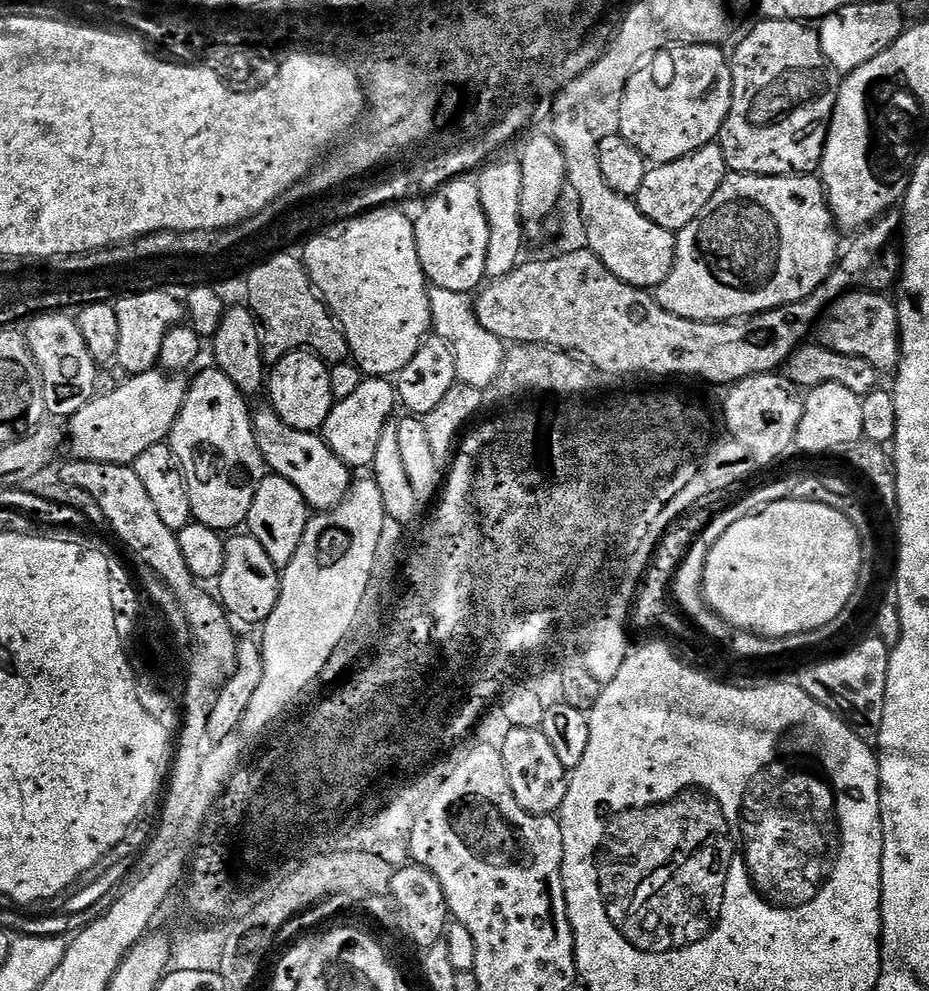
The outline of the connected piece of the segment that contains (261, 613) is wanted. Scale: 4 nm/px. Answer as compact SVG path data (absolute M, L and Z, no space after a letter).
M240 534L229 535L224 540L224 565L218 577L218 585L220 584L218 599L224 605L225 613L233 621L241 620L244 624L260 626L270 618L270 614L279 600L282 572L281 569L274 566L274 562L270 562L270 554L266 554L266 550L262 550L262 542L258 542L251 534L236 535Z

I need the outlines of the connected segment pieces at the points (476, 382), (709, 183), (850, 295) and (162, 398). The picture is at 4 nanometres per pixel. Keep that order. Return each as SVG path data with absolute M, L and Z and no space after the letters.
M429 287L428 297L435 335L440 336L442 342L450 346L450 350L454 350L457 381L481 390L487 390L491 384L493 387L499 381L500 371L504 365L505 341L490 334L490 330L486 330L486 326L478 322L476 305L469 293Z
M713 142L702 146L696 152L686 154L669 164L658 164L649 167L646 178L642 178L642 190L635 196L636 205L650 222L658 222L658 226L667 232L679 234L718 194L718 186L722 186L725 176L729 175L726 158L722 154L719 143Z
M867 290L846 292L829 307L822 323L819 325L823 343L838 354L850 354L854 358L866 358L876 367L877 373L895 373L900 367L900 319L896 313L895 303L887 300L887 295Z
M164 370L137 372L127 377L128 381L117 383L114 394L96 396L82 410L78 410L67 421L66 440L72 444L71 455L78 460L89 460L99 464L135 465L138 454L150 450L150 446L165 443L171 437L172 427L184 405L189 381L180 374L172 375Z

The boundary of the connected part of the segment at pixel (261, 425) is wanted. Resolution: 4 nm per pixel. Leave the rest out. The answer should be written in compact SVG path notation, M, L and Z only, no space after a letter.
M270 406L255 409L252 429L256 432L256 441L264 456L264 463L275 475L286 478L298 486L302 498L306 498L309 509L317 513L338 507L349 492L354 476L348 465L336 457L334 450L315 432L303 432L286 426L280 415Z

